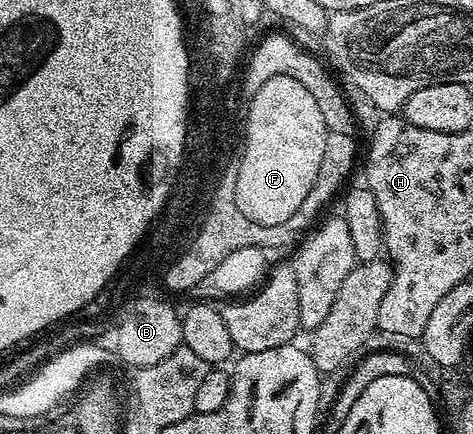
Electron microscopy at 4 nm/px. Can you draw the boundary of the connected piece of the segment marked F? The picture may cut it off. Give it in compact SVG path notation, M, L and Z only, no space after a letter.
M291 76L265 77L259 83L256 94L249 97L248 104L250 109L246 112L246 145L242 148L242 161L234 176L234 193L236 206L244 213L244 218L265 229L268 226L280 226L280 222L288 222L288 218L300 210L300 202L308 198L308 190L312 190L320 174L327 130L324 114L320 114L316 98L308 94L308 86L296 82L296 78Z

